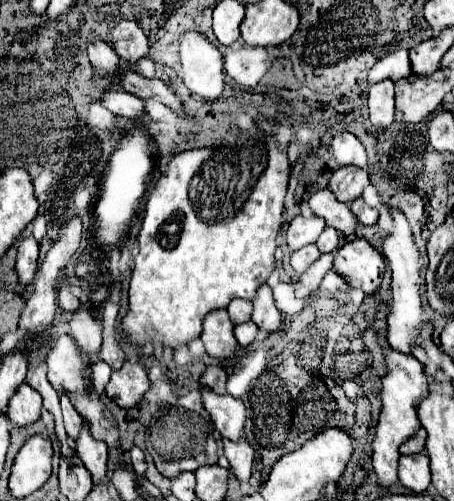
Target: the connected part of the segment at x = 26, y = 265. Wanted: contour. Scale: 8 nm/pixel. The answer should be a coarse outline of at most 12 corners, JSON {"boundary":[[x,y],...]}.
{"boundary":[[28,236],[18,246],[18,282],[30,286],[38,270],[38,242]]}

